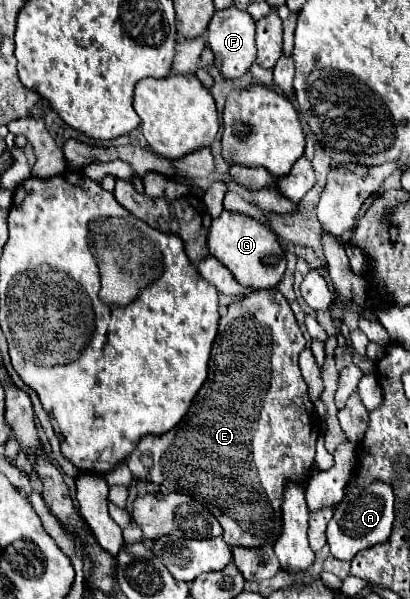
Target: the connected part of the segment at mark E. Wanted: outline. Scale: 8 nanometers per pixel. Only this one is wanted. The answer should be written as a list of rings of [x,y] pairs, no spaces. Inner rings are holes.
[[[275,288],[273,290],[257,290],[257,292],[251,292],[249,296],[245,296],[243,300],[239,300],[235,304],[229,304],[227,312],[219,320],[219,332],[217,332],[217,338],[215,338],[215,344],[213,344],[213,352],[211,352],[211,360],[209,360],[209,376],[207,376],[205,384],[197,392],[191,408],[183,416],[183,420],[169,434],[143,436],[139,440],[135,452],[131,452],[131,456],[125,460],[129,470],[133,472],[133,478],[143,480],[143,482],[155,482],[155,484],[159,484],[161,492],[185,492],[187,496],[191,496],[199,504],[207,506],[209,512],[221,524],[223,538],[229,546],[255,548],[255,546],[263,546],[263,544],[275,544],[275,540],[279,538],[279,532],[281,532],[283,484],[287,480],[293,480],[293,482],[307,482],[309,480],[311,466],[315,462],[315,442],[319,438],[319,418],[315,414],[313,402],[309,400],[307,384],[301,376],[301,370],[297,368],[297,358],[299,358],[299,352],[303,348],[305,348],[305,338],[299,330],[299,324],[297,324],[295,316],[293,316],[293,310],[289,308],[287,300],[283,298],[283,294],[279,290],[275,290]]]

